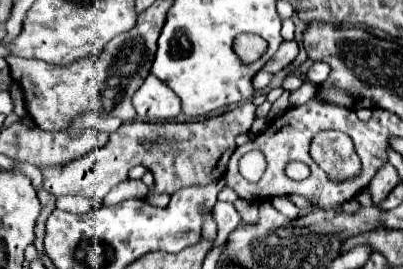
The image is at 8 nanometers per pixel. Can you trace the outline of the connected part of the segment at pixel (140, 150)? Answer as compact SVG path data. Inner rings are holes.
M247 101L245 105L237 109L231 109L223 115L203 119L203 121L123 123L115 133L111 133L111 139L105 147L95 149L81 159L75 159L67 163L65 167L43 169L45 189L57 197L59 195L83 195L83 197L103 199L115 185L127 179L127 171L135 165L143 165L153 173L155 185L151 187L151 191L155 193L173 195L175 191L183 187L207 185L225 175L227 161L237 149L235 137L241 133L249 133L253 119L255 119L255 105Z

